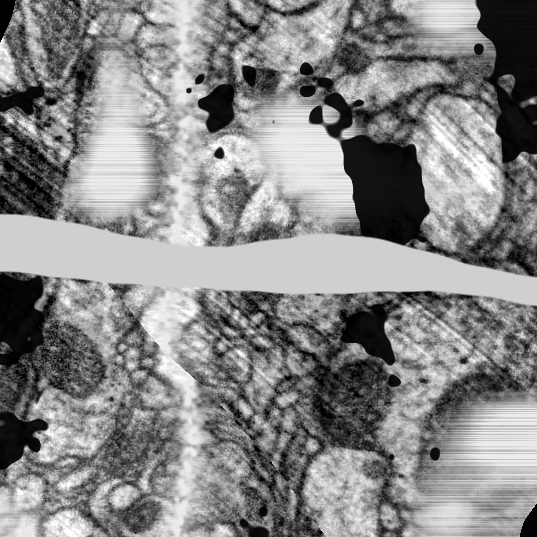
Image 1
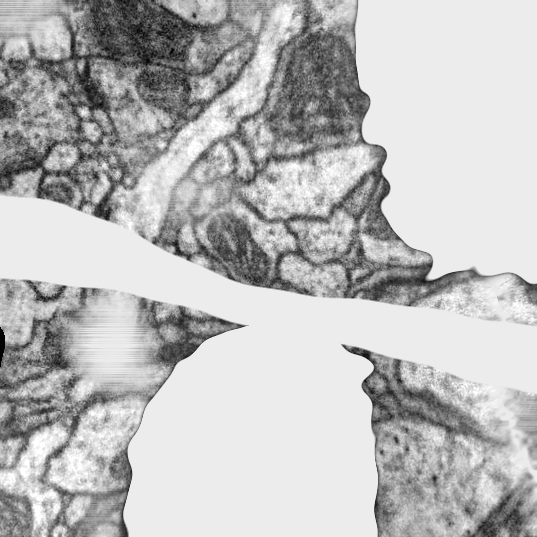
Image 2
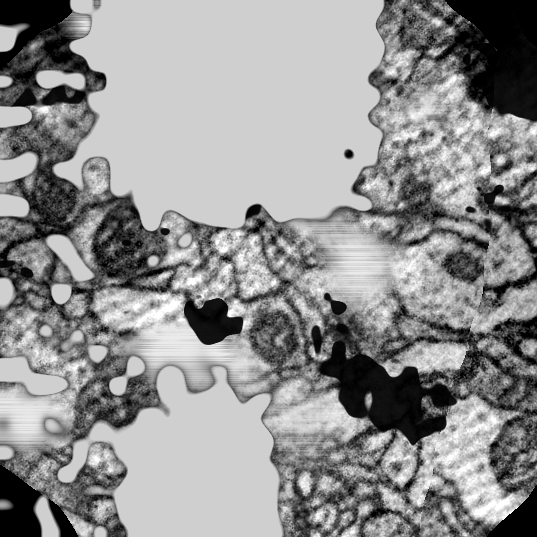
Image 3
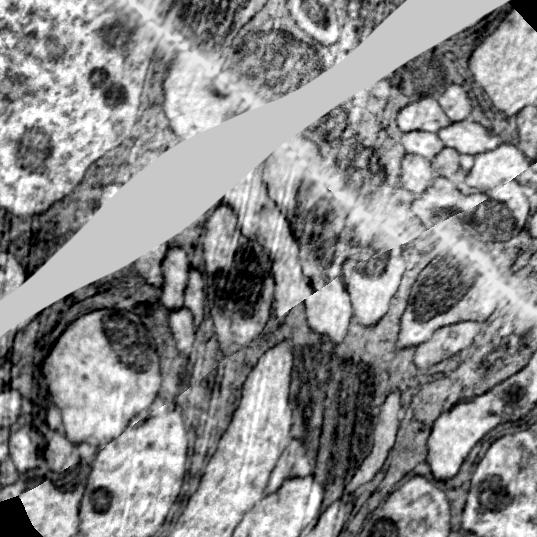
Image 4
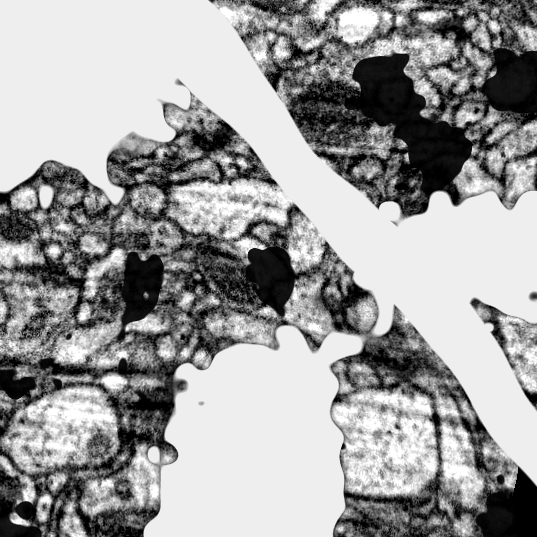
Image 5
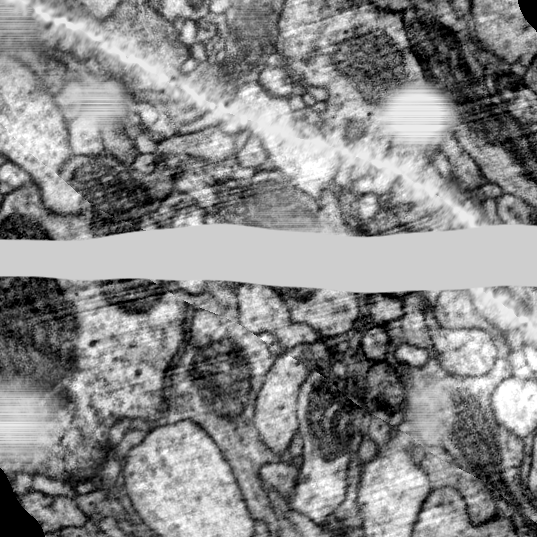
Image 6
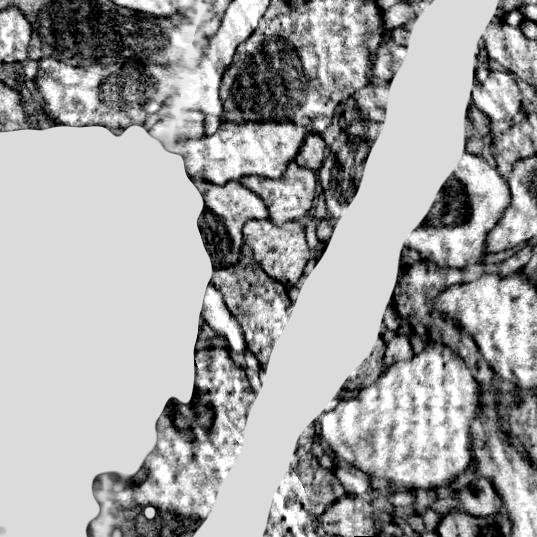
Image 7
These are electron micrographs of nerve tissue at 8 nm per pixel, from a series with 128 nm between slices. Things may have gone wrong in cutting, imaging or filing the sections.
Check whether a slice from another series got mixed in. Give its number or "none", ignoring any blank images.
4

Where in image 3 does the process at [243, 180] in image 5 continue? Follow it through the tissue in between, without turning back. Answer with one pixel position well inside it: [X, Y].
[168, 322]

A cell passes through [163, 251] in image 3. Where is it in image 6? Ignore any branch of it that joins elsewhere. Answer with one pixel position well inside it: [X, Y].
[392, 489]

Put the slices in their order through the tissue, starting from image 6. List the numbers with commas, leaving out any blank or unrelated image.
6, 1, 5, 7, 2, 3

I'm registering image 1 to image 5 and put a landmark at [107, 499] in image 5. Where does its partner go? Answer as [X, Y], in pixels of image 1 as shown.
[419, 468]

